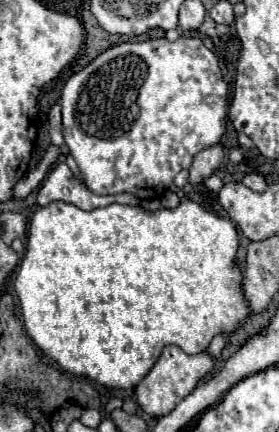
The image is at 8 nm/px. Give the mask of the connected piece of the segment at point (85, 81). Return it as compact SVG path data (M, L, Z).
M180 36L176 42L168 42L166 38L158 40L148 40L148 42L126 42L108 48L102 52L96 60L92 60L88 66L84 66L80 72L68 78L68 82L62 88L60 96L60 106L62 106L62 122L64 122L64 140L66 146L70 148L70 154L74 156L82 176L84 184L94 192L94 194L122 194L128 192L140 200L152 200L160 198L168 186L174 182L176 174L180 170L188 170L194 156L210 146L218 146L224 130L226 130L226 116L228 116L228 86L220 74L220 66L216 56L204 46L204 42L196 36Z

